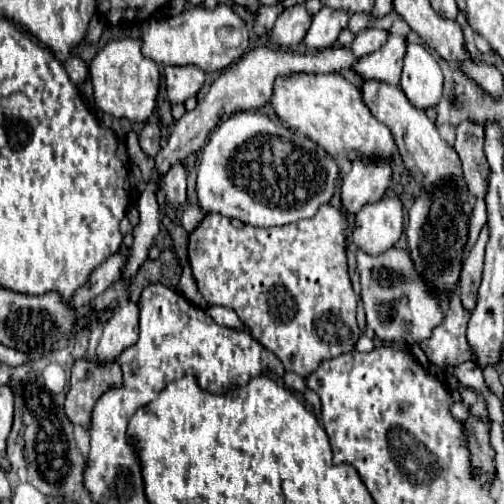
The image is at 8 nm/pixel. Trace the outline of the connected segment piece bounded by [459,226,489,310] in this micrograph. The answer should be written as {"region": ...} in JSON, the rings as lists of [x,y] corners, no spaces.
{"region":[[[483,226],[477,244],[471,248],[469,256],[465,258],[463,270],[461,270],[461,300],[467,310],[473,310],[477,306],[477,288],[481,284],[481,274],[483,274],[483,256],[485,256],[485,244],[489,240],[487,226]]]}

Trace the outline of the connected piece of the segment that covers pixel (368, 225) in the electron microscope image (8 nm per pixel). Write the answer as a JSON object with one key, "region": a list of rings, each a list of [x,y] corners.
{"region":[[[383,196],[377,202],[365,204],[361,212],[355,216],[355,226],[353,226],[353,242],[355,246],[363,248],[369,254],[381,254],[389,250],[403,234],[403,220],[405,220],[405,208],[403,202],[397,196]]]}

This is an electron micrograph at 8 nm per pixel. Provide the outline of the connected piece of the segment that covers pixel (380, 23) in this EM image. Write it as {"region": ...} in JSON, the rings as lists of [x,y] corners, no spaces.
{"region":[[[359,12],[359,14],[353,14],[351,16],[351,20],[349,20],[349,30],[352,33],[358,33],[361,30],[370,27],[378,27],[378,28],[391,28],[391,20],[395,20],[395,12],[389,12],[387,16],[383,16],[383,18],[375,18],[373,14],[365,14],[365,12]]]}

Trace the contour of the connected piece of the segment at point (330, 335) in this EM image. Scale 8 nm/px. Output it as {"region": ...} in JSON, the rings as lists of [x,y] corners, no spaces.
{"region":[[[325,204],[317,216],[297,220],[281,228],[235,228],[229,218],[221,214],[205,214],[203,222],[189,236],[189,264],[197,280],[197,288],[209,306],[225,306],[237,312],[241,322],[249,328],[255,340],[271,350],[285,366],[299,376],[313,374],[321,362],[351,352],[361,336],[355,320],[357,296],[351,288],[347,272],[347,214]]]}

